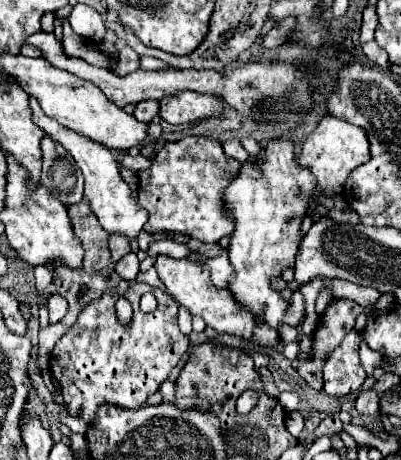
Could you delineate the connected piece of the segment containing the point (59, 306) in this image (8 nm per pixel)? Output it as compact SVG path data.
M52 294L48 298L48 310L50 310L50 324L56 324L64 318L64 314L68 310L68 302L64 302L64 298L60 294Z

